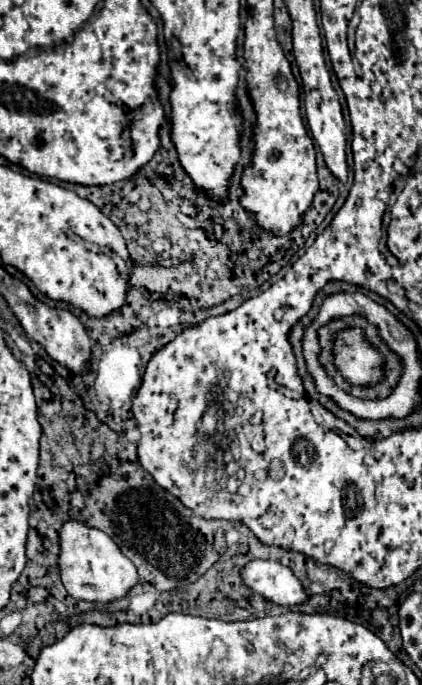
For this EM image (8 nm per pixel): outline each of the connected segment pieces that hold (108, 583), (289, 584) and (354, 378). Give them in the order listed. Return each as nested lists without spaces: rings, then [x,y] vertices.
[[[66,521],[58,529],[58,535],[60,535],[58,567],[62,583],[72,597],[82,601],[110,603],[114,599],[122,599],[138,583],[134,563],[122,555],[122,551],[104,531],[88,527],[80,521]]]
[[[254,559],[240,569],[240,579],[248,589],[278,605],[294,607],[308,599],[296,575],[276,561]]]
[[[346,329],[334,341],[334,361],[354,385],[372,385],[382,375],[382,355],[366,341],[362,329]]]

